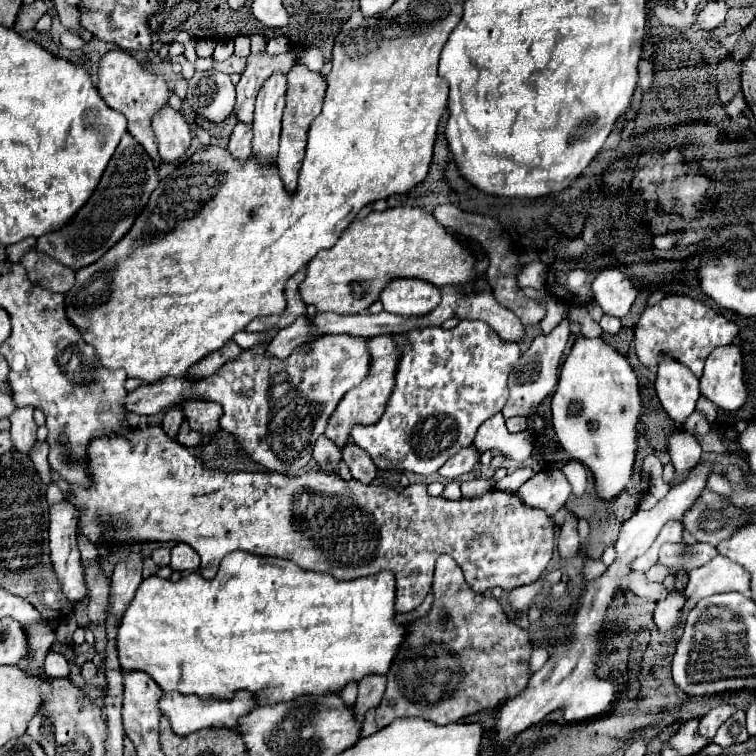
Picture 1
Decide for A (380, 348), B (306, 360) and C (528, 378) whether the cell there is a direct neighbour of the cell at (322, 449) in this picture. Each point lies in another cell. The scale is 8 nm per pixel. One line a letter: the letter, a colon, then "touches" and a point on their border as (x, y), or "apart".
A: touches (332, 441)
B: touches (314, 444)
C: apart

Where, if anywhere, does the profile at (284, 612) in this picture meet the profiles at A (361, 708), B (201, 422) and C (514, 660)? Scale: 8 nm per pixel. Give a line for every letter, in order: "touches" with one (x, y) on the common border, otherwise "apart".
A: touches (372, 674)
B: apart
C: touches (399, 649)

